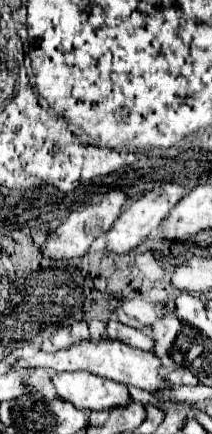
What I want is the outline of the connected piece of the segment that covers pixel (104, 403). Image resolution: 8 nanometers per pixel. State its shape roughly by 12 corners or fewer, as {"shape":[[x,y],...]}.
{"shape":[[88,371],[58,373],[60,399],[110,411],[132,403],[126,385]]}

